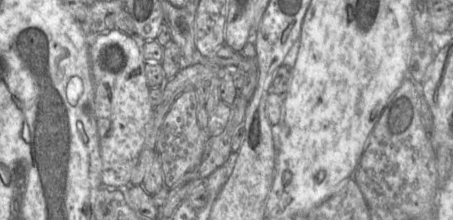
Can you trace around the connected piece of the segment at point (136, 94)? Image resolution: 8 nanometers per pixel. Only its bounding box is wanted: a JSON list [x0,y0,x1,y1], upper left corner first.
[88,28,152,188]

